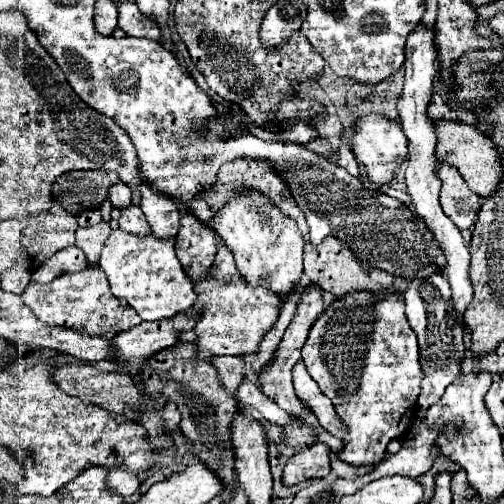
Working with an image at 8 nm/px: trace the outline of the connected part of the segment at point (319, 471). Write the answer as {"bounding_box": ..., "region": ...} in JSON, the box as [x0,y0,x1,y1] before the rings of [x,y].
{"bounding_box":[282,444,330,486],"region":[[[312,444],[294,454],[282,472],[282,482],[292,486],[310,478],[324,478],[330,472],[330,448]]]}

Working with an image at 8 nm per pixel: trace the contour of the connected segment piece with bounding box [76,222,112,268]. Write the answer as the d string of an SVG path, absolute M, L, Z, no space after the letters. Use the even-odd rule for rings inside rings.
M100 222L90 228L78 228L76 230L76 248L80 248L88 258L88 268L98 266L98 258L102 252L102 246L106 244L112 228L108 222Z

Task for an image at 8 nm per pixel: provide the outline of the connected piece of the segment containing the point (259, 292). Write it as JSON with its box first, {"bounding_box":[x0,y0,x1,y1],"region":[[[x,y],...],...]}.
{"bounding_box":[194,246,282,362],"region":[[[220,246],[214,258],[214,264],[206,278],[194,282],[196,302],[194,310],[198,310],[198,318],[194,324],[196,332],[196,358],[212,362],[214,356],[254,356],[258,354],[258,346],[264,338],[264,334],[276,324],[280,316],[282,298],[276,292],[270,292],[270,288],[264,288],[264,284],[250,286],[246,278],[238,272],[234,264],[234,256],[228,246]]]}

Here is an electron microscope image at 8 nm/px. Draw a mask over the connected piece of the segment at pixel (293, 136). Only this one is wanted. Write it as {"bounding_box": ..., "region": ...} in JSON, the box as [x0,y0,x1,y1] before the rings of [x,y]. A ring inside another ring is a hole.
{"bounding_box":[280,122,318,142],"region":[[[294,122],[288,128],[280,130],[282,140],[292,140],[292,142],[308,142],[310,138],[316,138],[318,132],[310,128],[306,122]]]}

